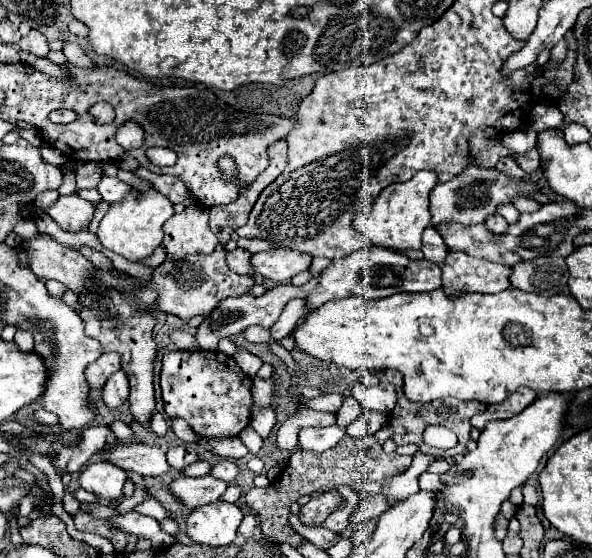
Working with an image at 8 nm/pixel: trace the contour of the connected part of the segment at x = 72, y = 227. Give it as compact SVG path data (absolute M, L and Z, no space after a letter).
M78 193L68 197L58 197L50 207L48 215L64 229L64 231L80 231L86 229L94 215L94 205L78 197Z

